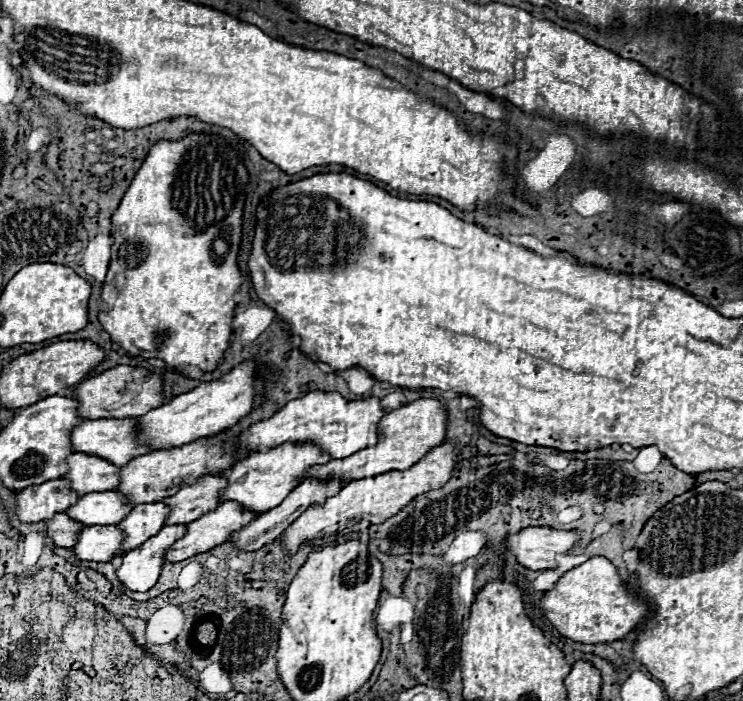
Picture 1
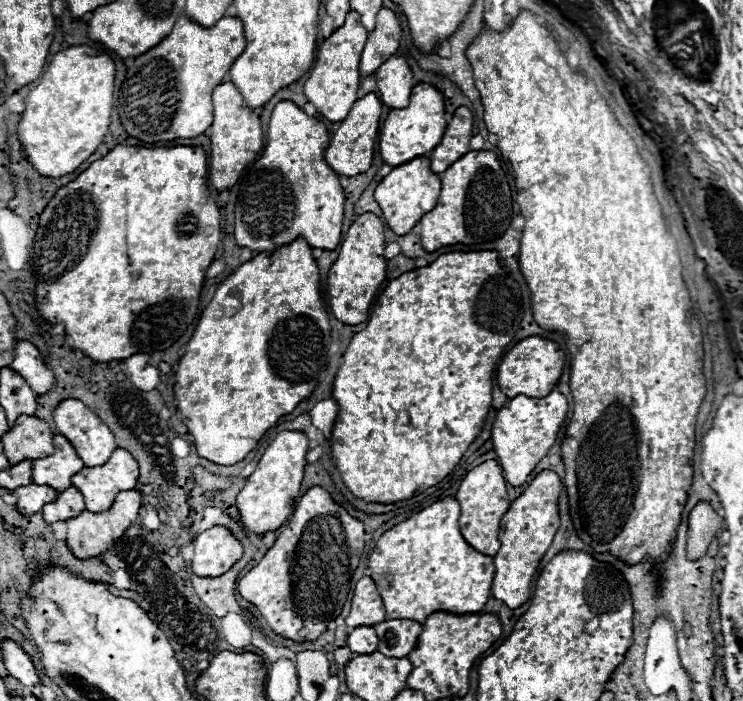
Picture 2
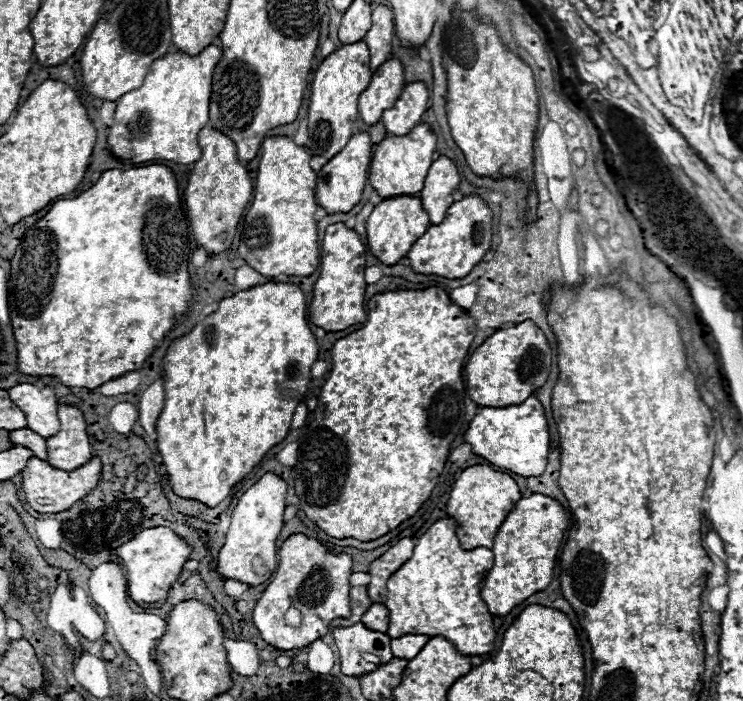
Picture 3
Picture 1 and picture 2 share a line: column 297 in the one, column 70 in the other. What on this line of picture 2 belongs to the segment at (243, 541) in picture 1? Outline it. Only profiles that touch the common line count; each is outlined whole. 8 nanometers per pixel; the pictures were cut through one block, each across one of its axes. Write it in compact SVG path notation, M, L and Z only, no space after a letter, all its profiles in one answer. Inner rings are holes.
M72 486L72 488L66 488L64 492L58 494L58 500L56 504L46 504L42 508L42 516L48 524L54 524L54 522L66 522L70 518L76 518L80 516L82 512L86 510L84 506L84 498L82 494Z

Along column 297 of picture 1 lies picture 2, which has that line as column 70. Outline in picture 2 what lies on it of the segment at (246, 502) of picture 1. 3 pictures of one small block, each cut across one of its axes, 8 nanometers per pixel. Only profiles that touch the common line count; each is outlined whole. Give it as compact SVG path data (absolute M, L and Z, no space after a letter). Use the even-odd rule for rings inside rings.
M54 436L54 454L34 460L32 482L64 492L72 486L72 476L84 468L74 446L64 436Z

